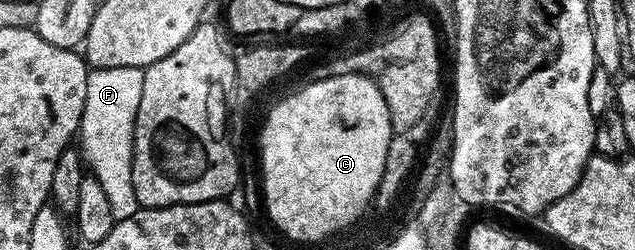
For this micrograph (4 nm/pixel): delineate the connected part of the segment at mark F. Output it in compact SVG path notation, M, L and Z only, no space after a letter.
M106 67L92 69L86 79L86 107L82 111L78 148L84 158L87 172L98 184L110 202L110 211L114 211L114 219L120 221L141 208L134 195L134 179L132 178L132 144L134 143L134 127L138 103L142 103L142 79L144 70L138 67Z

